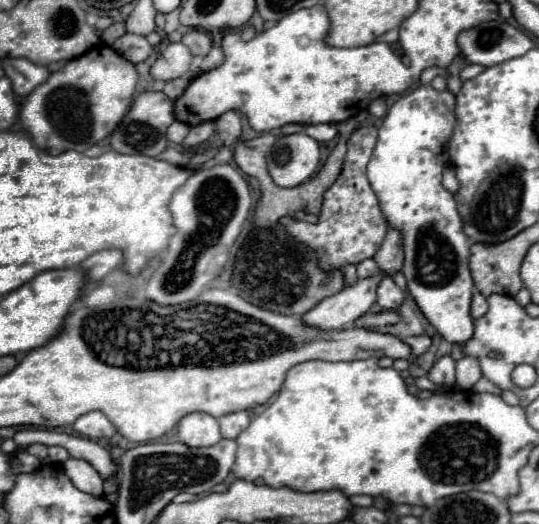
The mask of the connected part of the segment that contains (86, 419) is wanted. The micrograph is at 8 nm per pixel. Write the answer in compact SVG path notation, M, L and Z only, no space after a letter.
M89 412L89 414L83 414L75 424L73 424L73 430L79 434L79 436L85 436L85 438L91 438L91 440L97 440L97 438L111 438L115 434L115 426L109 422L109 418L101 412Z

